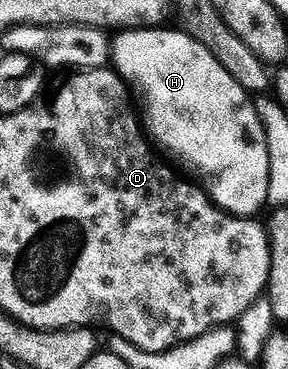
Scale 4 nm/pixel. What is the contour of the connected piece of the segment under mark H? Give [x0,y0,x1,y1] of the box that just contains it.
[110,27,270,218]

